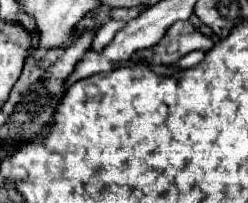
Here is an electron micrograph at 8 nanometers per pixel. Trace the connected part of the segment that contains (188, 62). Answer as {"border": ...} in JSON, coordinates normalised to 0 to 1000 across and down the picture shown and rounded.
{"border":[[[770,256],[770,266],[754,266],[754,276],[738,276],[714,315],[706,315],[706,335],[722,335],[722,345],[746,345],[746,335],[778,335],[778,325],[794,325],[810,296],[819,296],[819,256]]]}

